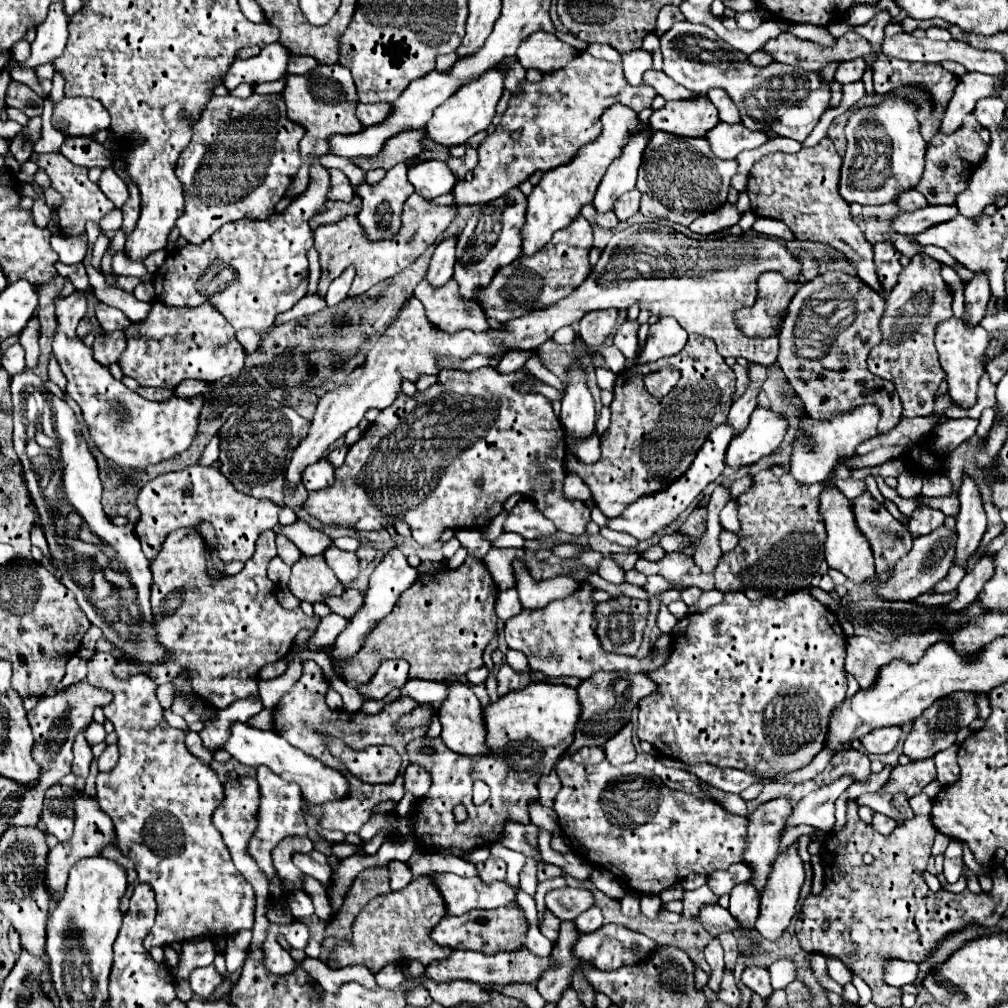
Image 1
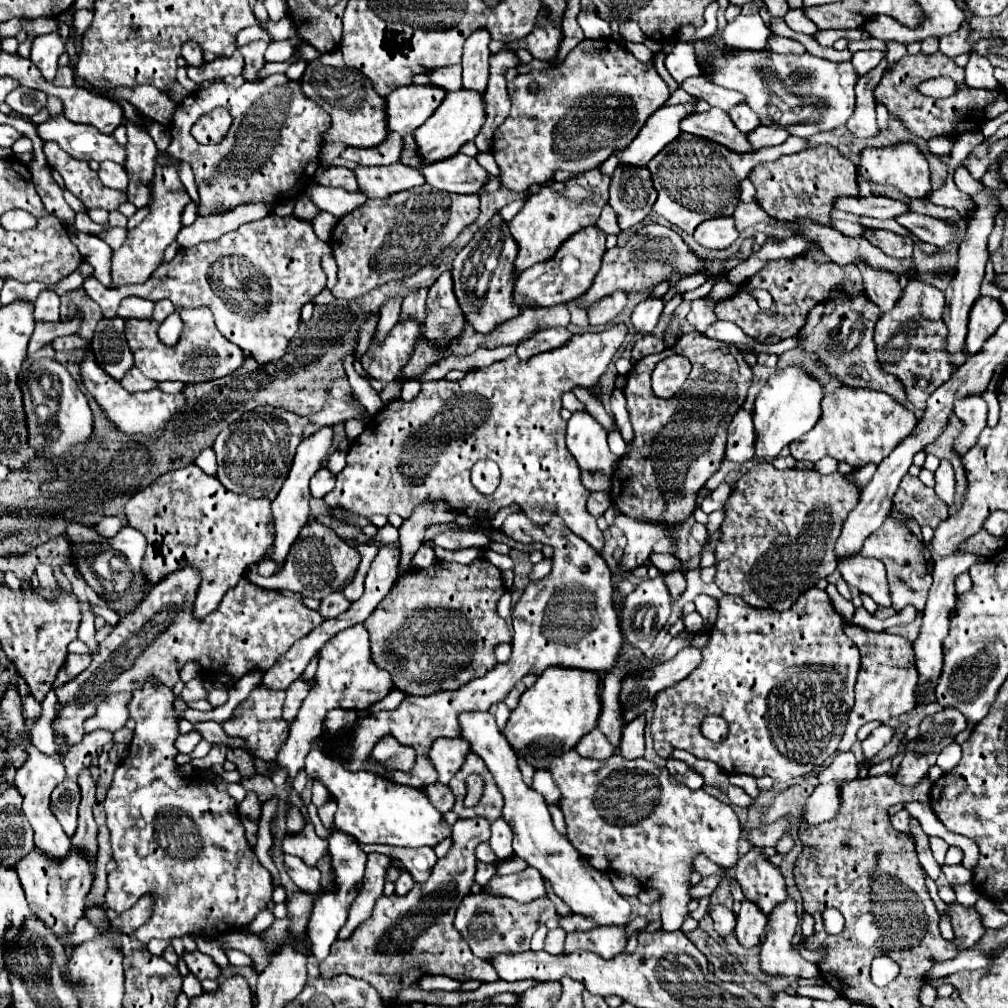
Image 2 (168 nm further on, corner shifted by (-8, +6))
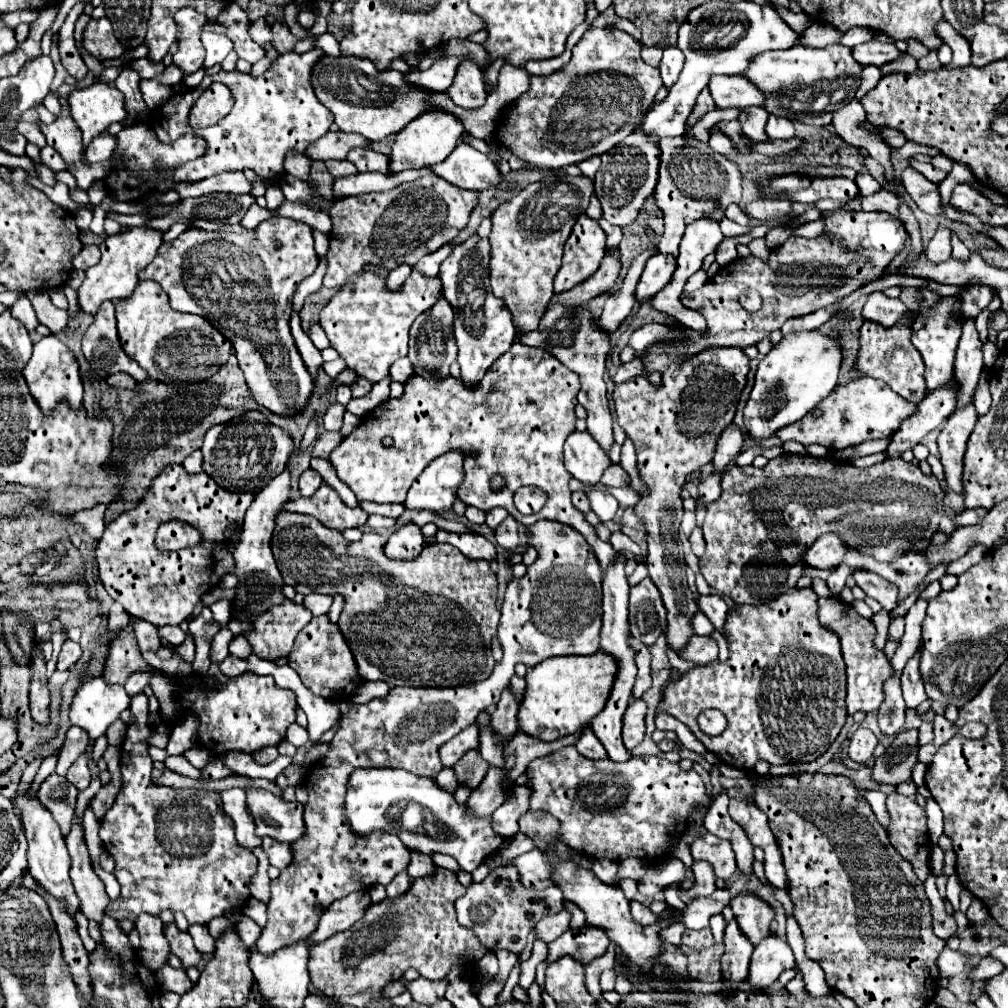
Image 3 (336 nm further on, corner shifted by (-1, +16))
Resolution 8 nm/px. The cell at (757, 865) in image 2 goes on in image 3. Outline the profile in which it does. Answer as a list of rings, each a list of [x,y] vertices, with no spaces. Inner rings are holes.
[[[751,892],[737,894],[731,900],[731,908],[733,908],[733,914],[739,922],[741,932],[755,946],[759,944],[759,940],[763,940],[765,936],[771,934],[769,924],[775,918],[775,910],[765,900],[761,900],[757,894],[751,894]]]

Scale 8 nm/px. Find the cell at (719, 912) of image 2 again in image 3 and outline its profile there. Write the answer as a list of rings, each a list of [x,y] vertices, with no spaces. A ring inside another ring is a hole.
[[[695,862],[693,864],[693,872],[695,872],[695,886],[689,890],[691,898],[697,898],[697,896],[711,896],[717,886],[715,886],[715,874],[711,870],[711,866],[705,862]]]

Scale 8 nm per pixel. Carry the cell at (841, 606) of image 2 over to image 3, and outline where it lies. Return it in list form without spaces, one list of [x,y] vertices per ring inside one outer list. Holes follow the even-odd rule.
[[[813,578],[813,584],[811,584],[811,586],[815,588],[817,596],[821,596],[821,598],[837,598],[837,600],[841,600],[841,596],[839,596],[839,594],[833,594],[833,592],[829,590],[827,582],[821,580],[821,578]]]

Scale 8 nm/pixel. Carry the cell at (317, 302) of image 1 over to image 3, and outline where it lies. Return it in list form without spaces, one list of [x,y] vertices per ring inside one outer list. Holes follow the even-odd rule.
[[[293,312],[293,314],[291,314],[291,334],[293,334],[293,338],[295,338],[295,346],[297,346],[299,354],[301,354],[301,358],[303,358],[303,362],[305,362],[307,370],[309,370],[311,374],[315,374],[315,370],[319,368],[319,364],[323,364],[323,358],[321,358],[321,352],[313,346],[311,338],[303,332],[299,312]]]

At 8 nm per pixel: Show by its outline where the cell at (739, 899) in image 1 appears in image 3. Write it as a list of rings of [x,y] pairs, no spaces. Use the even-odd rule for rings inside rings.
[[[733,918],[725,928],[725,954],[721,958],[723,978],[729,982],[741,982],[747,978],[749,958],[753,952],[753,944],[739,932],[739,924]]]

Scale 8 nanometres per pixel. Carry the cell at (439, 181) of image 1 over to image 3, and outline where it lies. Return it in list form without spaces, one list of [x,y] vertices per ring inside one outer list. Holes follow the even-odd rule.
[[[459,142],[447,160],[431,166],[433,174],[465,190],[485,190],[501,180],[497,166],[479,150]]]

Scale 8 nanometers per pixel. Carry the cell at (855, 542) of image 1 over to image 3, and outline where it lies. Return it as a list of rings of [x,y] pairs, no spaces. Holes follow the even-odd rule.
[[[855,570],[853,572],[855,584],[871,598],[875,598],[885,610],[893,610],[897,606],[897,586],[883,580],[883,576],[867,572],[867,570]]]

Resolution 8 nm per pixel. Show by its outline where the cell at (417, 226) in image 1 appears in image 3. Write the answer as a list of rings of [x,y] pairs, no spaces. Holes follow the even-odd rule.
[[[435,174],[417,178],[415,182],[405,182],[387,192],[369,192],[369,194],[335,200],[335,204],[331,208],[333,228],[329,234],[329,252],[327,252],[329,268],[323,278],[323,286],[325,288],[343,286],[349,278],[363,274],[365,264],[385,266],[387,270],[393,270],[401,264],[413,266],[423,256],[439,250],[447,242],[451,242],[459,234],[459,230],[463,230],[467,226],[469,214],[475,206],[477,206],[477,192],[467,192],[467,190],[455,188],[453,184],[447,184],[447,180],[439,180],[439,176],[435,176]]]

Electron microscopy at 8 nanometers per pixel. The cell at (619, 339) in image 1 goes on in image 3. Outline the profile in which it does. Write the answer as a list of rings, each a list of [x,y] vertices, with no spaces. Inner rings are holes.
[[[653,254],[647,264],[645,264],[645,270],[639,278],[639,284],[637,284],[637,300],[643,304],[643,300],[647,300],[647,296],[655,296],[655,292],[663,290],[671,276],[675,272],[675,260],[669,258],[669,256],[663,256],[663,254]]]

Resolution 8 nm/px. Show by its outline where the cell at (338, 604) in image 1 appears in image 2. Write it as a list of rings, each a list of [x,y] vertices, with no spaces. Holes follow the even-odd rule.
[[[334,592],[330,596],[326,596],[322,602],[320,602],[320,608],[318,612],[324,616],[324,618],[336,618],[338,614],[346,612],[350,608],[350,602],[344,598],[342,592]]]

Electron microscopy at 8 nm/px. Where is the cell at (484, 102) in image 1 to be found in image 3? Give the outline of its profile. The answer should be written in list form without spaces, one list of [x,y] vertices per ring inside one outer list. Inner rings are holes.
[[[423,112],[423,116],[417,116],[411,124],[407,124],[403,128],[403,132],[397,134],[397,140],[395,140],[391,156],[389,156],[391,172],[439,164],[453,152],[453,148],[461,140],[463,132],[465,132],[463,122],[459,122],[457,116],[451,116],[449,112]]]

